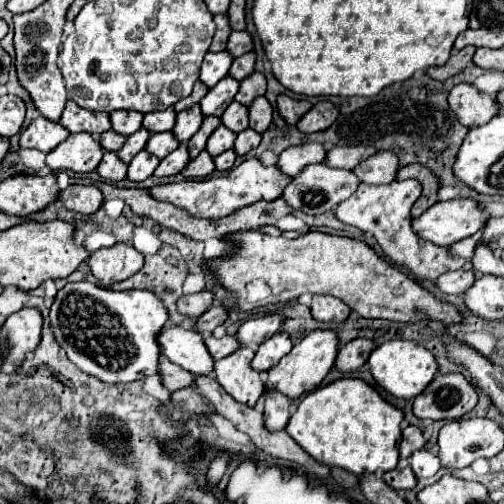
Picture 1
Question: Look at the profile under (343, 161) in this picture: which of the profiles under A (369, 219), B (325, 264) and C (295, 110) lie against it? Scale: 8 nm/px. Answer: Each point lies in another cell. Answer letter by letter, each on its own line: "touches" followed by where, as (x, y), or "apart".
A: apart
B: apart
C: apart

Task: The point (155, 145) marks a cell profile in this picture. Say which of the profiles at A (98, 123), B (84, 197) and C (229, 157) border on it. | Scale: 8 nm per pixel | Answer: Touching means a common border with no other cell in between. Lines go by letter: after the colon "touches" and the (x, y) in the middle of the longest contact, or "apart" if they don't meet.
A: apart
B: apart
C: apart

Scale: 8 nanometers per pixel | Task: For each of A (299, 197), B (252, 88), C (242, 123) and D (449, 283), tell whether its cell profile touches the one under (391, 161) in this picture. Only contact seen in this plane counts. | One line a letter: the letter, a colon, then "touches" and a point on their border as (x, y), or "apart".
A: touches (357, 175)
B: apart
C: apart
D: apart

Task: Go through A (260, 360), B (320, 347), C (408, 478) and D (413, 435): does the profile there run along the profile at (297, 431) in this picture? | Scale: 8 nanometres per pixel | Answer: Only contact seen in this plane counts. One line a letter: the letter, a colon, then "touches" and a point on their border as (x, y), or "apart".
A: apart
B: touches (311, 390)
C: touches (388, 470)
D: touches (401, 440)

